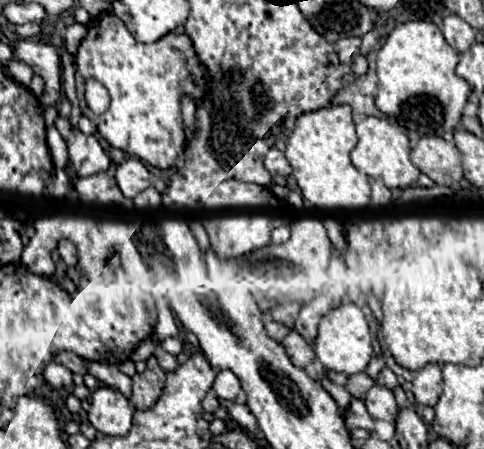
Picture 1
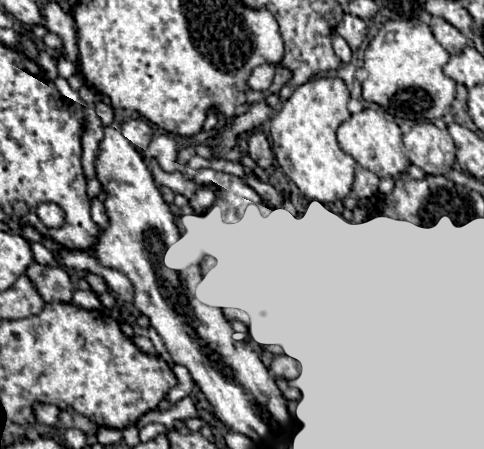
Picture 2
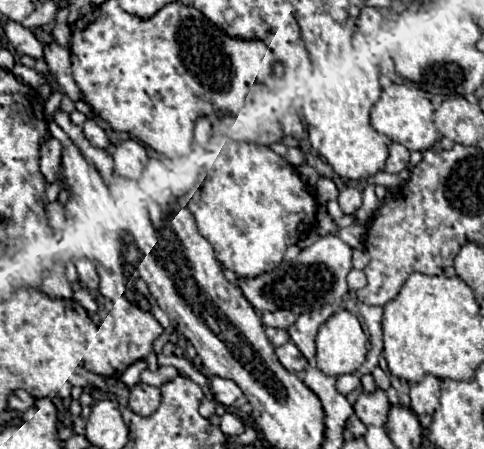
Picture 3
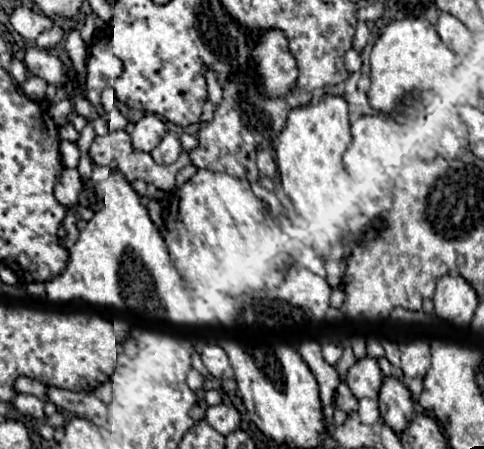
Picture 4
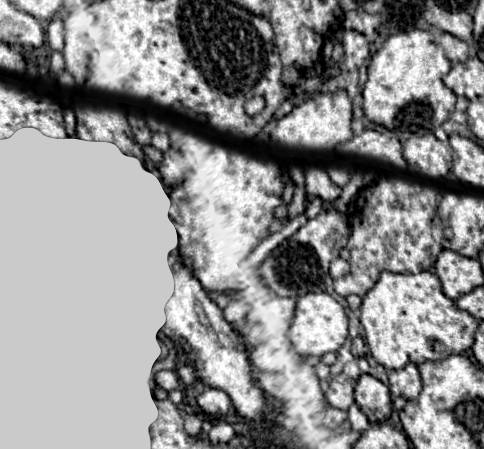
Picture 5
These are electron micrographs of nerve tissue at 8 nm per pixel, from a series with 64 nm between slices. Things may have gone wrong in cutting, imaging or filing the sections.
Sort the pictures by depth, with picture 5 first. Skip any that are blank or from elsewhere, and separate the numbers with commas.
5, 2, 3, 4, 1

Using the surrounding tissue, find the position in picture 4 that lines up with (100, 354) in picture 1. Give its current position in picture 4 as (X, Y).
(72, 383)

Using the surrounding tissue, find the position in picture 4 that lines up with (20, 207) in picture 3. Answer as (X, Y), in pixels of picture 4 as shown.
(31, 235)

